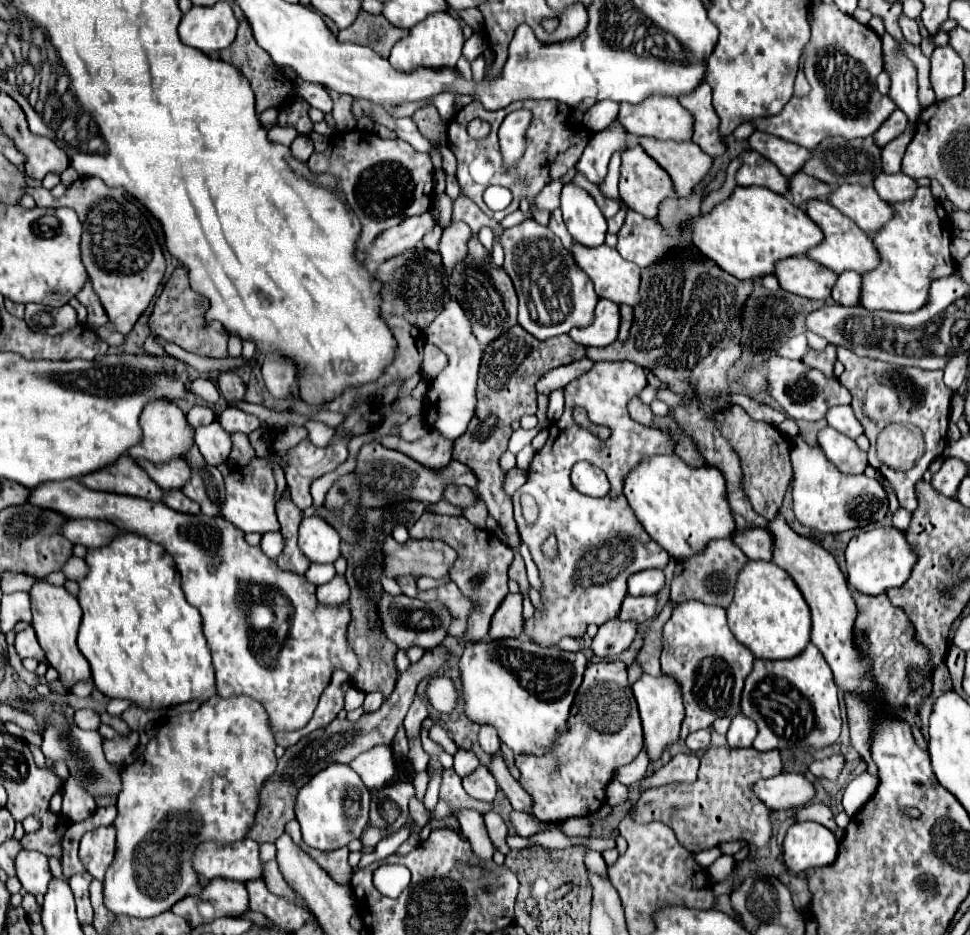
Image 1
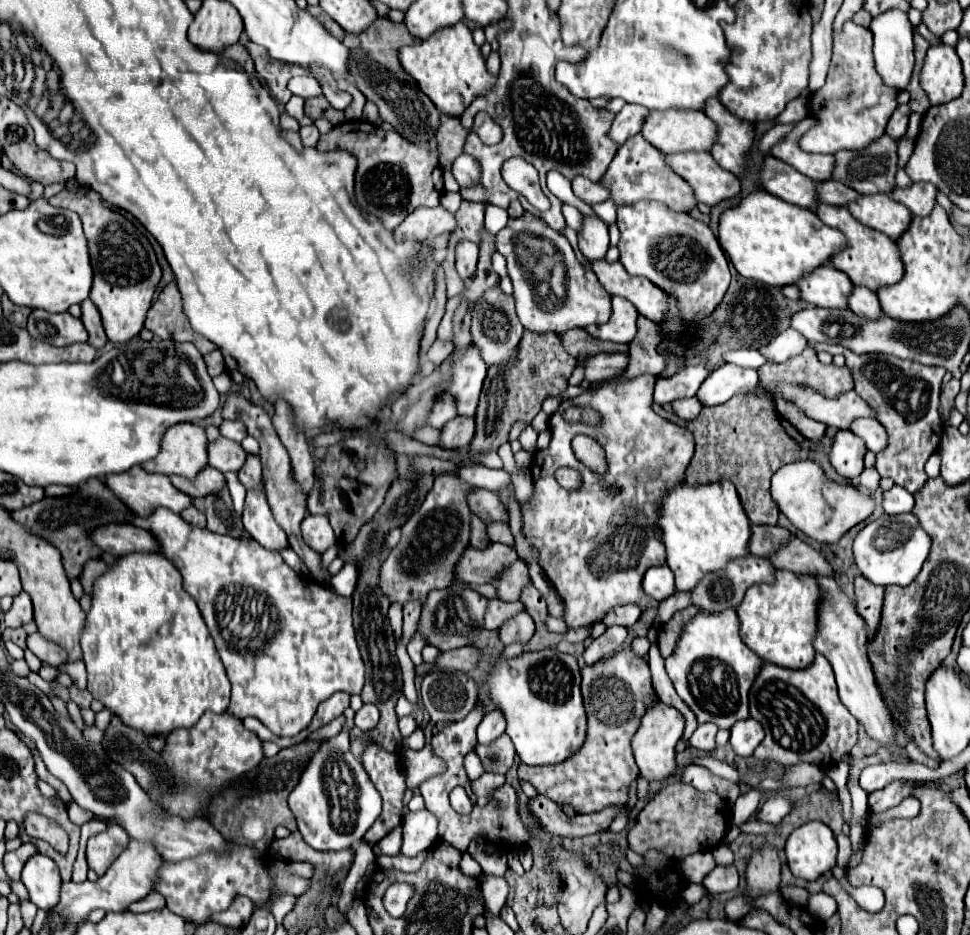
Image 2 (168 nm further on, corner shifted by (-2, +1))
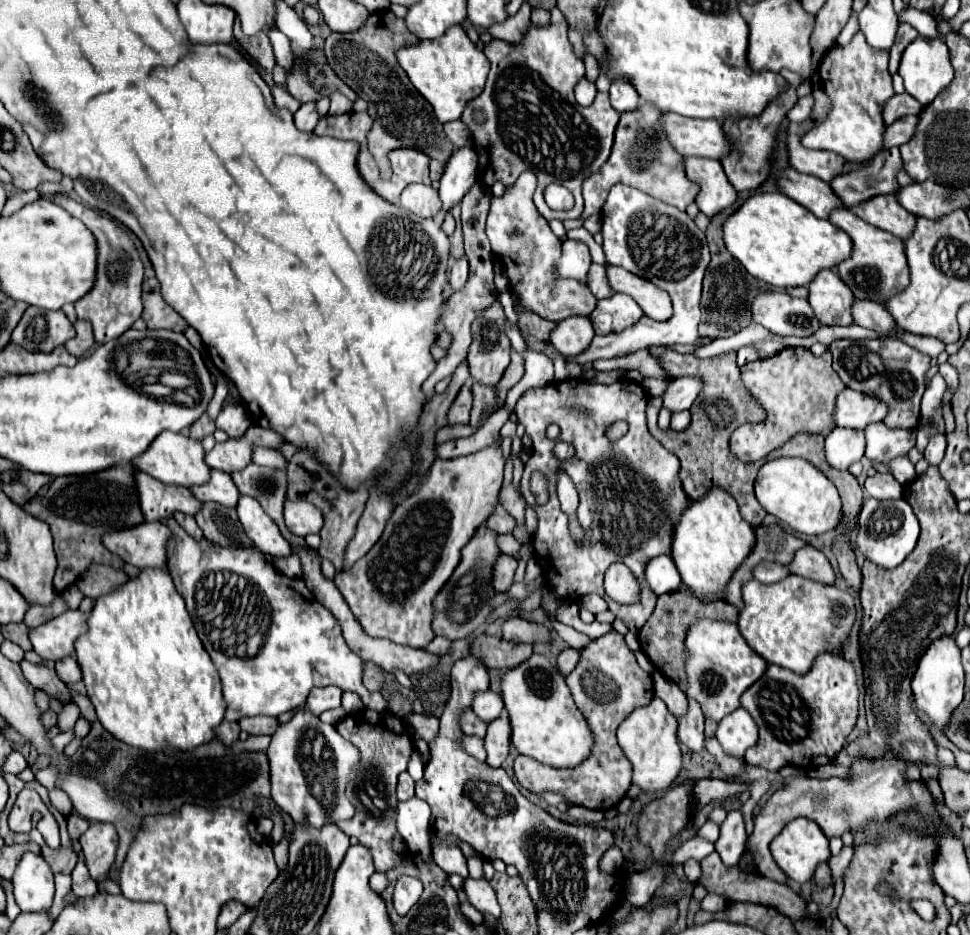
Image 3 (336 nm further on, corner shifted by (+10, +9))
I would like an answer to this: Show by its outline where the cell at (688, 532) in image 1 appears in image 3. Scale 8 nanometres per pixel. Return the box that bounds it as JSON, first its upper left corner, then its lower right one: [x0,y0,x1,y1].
[672,488,756,600]

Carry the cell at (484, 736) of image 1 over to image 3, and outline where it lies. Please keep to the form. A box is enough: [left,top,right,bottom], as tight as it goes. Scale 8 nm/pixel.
[472,690,504,722]

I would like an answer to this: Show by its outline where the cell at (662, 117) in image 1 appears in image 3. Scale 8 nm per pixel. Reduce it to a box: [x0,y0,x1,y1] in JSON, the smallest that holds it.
[662,112,732,160]

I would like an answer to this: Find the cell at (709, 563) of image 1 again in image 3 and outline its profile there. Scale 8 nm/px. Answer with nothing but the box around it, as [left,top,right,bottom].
[754,562,790,584]

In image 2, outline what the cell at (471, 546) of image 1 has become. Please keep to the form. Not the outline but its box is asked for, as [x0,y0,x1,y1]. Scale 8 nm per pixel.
[492,558,530,602]

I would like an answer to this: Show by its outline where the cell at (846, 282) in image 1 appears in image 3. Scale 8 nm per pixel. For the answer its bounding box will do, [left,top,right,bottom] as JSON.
[854,302,898,334]

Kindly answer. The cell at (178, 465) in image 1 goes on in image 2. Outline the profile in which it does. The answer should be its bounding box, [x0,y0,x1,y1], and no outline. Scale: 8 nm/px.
[170,466,224,498]

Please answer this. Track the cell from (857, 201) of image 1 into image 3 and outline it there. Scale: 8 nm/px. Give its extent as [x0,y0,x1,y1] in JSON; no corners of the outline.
[850,194,916,240]

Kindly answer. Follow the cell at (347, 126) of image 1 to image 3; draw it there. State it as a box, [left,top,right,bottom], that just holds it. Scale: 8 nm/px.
[234,18,274,72]

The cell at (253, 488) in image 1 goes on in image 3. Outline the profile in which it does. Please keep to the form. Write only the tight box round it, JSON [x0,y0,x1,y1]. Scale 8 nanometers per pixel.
[236,496,292,558]

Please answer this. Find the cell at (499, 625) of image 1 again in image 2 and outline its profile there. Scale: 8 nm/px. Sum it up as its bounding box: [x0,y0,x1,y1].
[498,610,534,646]

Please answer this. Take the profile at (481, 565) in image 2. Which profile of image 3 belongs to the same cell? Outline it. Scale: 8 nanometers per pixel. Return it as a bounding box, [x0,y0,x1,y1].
[494,554,518,594]

